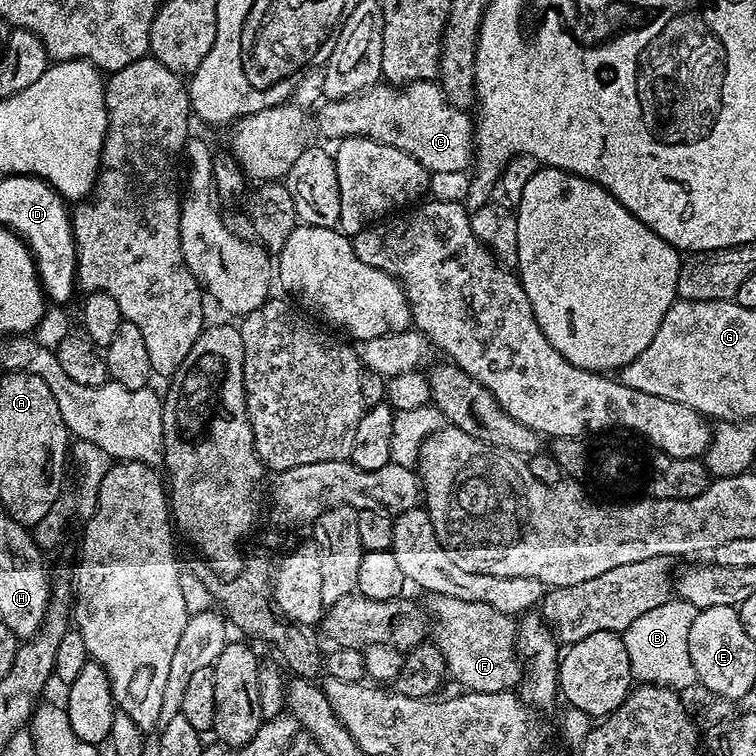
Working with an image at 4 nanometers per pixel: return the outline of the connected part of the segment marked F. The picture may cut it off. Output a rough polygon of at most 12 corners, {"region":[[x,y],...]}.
{"region":[[429,595],[431,639],[461,689],[519,685],[518,624]]}

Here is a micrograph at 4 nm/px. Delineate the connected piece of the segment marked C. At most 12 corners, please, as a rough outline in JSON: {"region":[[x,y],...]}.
{"region":[[381,82],[331,101],[365,136],[429,174],[473,163],[473,117],[439,83]]}

